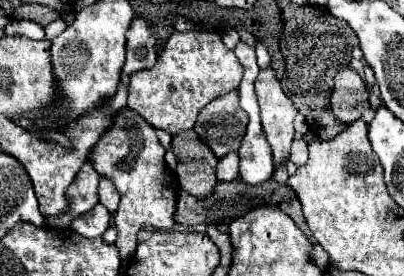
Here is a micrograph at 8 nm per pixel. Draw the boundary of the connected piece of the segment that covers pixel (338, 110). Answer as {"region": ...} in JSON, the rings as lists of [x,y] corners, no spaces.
{"region":[[[342,68],[334,76],[334,90],[332,90],[332,112],[342,124],[352,124],[354,120],[362,118],[362,114],[370,108],[368,90],[364,80],[352,68]]]}

